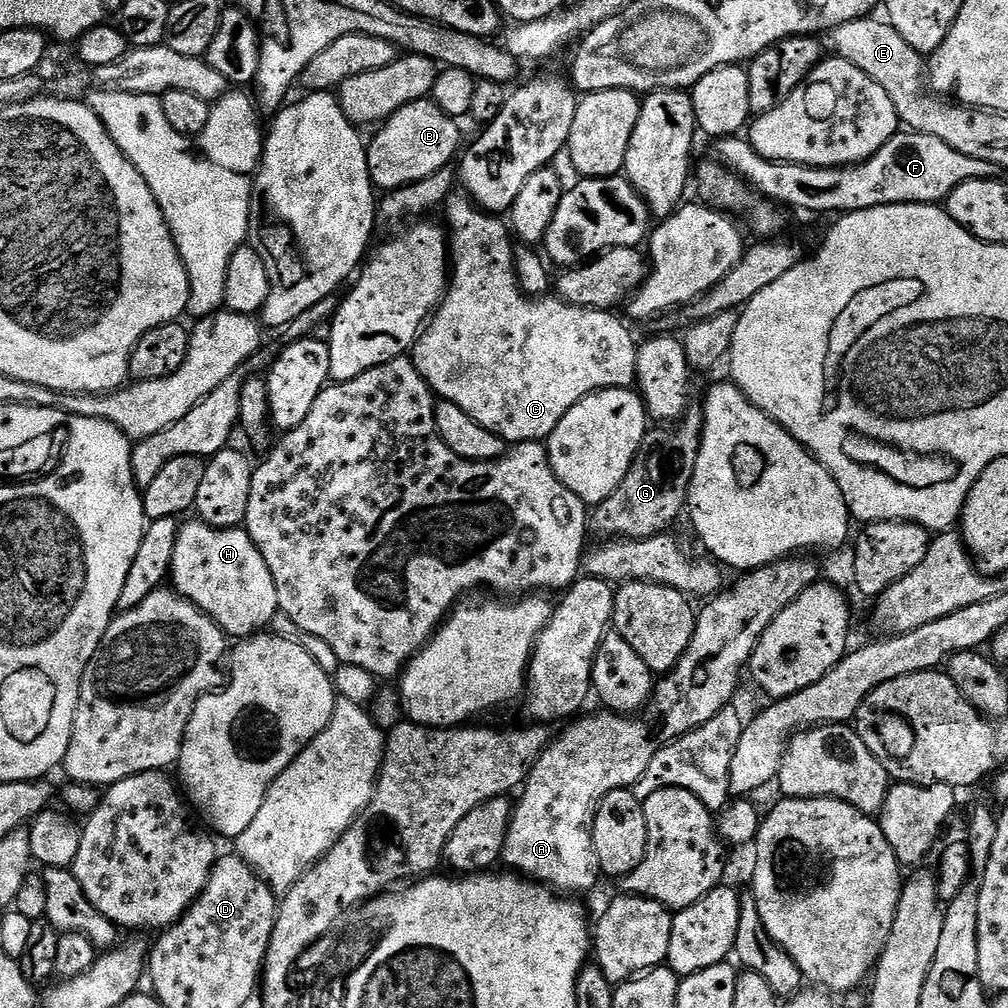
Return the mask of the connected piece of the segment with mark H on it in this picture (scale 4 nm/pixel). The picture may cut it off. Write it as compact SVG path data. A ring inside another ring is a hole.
M192 518L189 524L181 523L174 542L170 584L179 596L186 597L198 610L206 613L229 638L247 638L263 633L280 612L278 590L274 590L274 578L270 578L266 558L258 554L258 546L254 546L243 527L212 528L199 518Z

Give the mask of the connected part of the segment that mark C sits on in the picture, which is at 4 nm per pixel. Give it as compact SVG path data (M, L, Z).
M453 190L449 193L446 208L448 208L448 224L446 232L450 237L450 283L440 307L432 313L426 327L421 331L419 338L412 345L410 359L418 370L420 380L428 383L437 392L441 401L448 401L460 407L478 424L492 431L509 445L526 444L529 442L547 441L549 434L558 426L558 422L582 398L591 392L601 392L607 388L632 388L636 382L636 349L638 340L632 337L632 332L619 320L612 316L611 311L599 308L580 308L577 304L568 304L565 300L549 294L539 298L526 296L516 280L516 265L514 263L514 240L510 235L510 228L504 224L499 215L489 214L464 190Z

